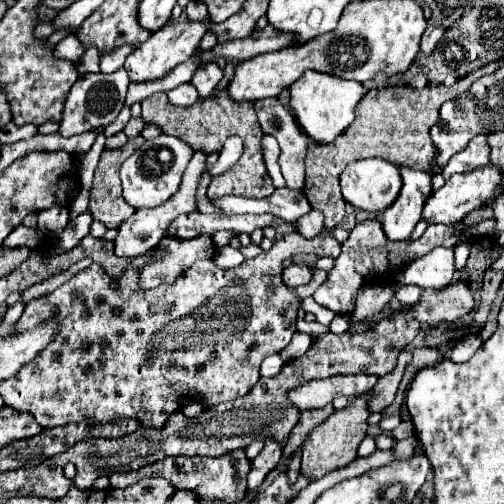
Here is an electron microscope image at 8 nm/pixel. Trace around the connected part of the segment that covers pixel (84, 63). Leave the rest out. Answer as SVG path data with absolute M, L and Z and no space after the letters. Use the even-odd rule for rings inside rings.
M93 45L89 47L82 55L82 59L76 63L76 67L78 67L80 75L100 72L100 59L97 48Z

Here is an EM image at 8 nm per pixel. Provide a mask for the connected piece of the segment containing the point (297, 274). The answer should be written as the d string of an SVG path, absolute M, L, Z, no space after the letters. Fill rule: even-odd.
M292 263L292 265L286 267L284 273L282 273L282 281L284 281L284 285L290 287L290 289L300 287L300 285L306 285L310 279L312 279L312 269L306 267L306 265L296 265L296 263Z

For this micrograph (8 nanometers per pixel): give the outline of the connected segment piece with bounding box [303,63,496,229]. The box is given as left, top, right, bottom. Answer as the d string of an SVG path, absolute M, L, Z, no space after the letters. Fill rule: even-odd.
M496 63L484 65L464 79L456 81L450 87L434 85L424 89L414 89L408 85L396 87L382 87L368 91L360 105L358 105L358 119L338 137L338 141L330 145L318 145L310 141L310 149L305 158L306 179L303 193L308 197L312 209L324 213L324 227L332 229L344 219L344 199L338 187L338 177L344 167L354 159L364 157L382 157L398 167L406 165L410 169L422 169L426 173L434 173L434 143L430 141L430 127L438 121L438 111L444 101L462 95L474 79L482 77L484 73L492 73Z

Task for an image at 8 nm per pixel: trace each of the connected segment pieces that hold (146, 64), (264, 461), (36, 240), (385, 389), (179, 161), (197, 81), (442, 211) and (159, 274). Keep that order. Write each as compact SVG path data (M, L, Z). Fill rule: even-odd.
M170 21L170 23L166 23L158 33L154 33L146 43L136 47L136 51L126 57L124 69L128 71L130 81L144 83L144 81L162 79L168 71L172 71L176 65L186 61L198 49L198 43L200 43L202 35L208 31L208 27L210 27L210 21L204 21L204 23Z
M274 439L264 441L264 449L260 451L260 455L250 463L250 473L246 477L246 485L248 485L248 493L252 493L254 489L258 489L262 485L262 481L266 479L266 475L278 465L282 457L282 447L280 443L276 443Z
M20 225L18 229L14 229L10 235L4 240L2 246L7 248L15 248L27 246L30 249L37 248L44 234L37 228L28 228Z
M402 351L400 357L398 357L398 365L394 371L386 373L384 377L378 379L378 383L374 385L374 389L370 391L370 399L368 399L368 409L372 411L378 411L382 413L396 397L396 389L398 389L398 383L402 379L402 373L404 373L404 367L408 365L408 361L412 359L412 353L410 351Z
M160 135L156 139L150 139L138 149L132 157L128 157L122 165L120 177L122 177L122 197L128 205L134 209L140 207L158 207L166 203L176 191L182 181L182 173L192 159L192 149L178 137Z
M206 63L202 67L198 67L198 71L192 75L190 83L196 87L200 99L210 97L210 93L214 91L214 87L218 85L218 81L222 79L222 69L216 63Z
M492 165L476 169L476 171L470 171L470 173L460 173L460 175L456 173L444 183L444 187L440 187L438 191L432 191L430 199L426 199L426 205L424 205L424 211L422 211L422 219L426 223L442 223L442 225L450 225L452 223L452 225L456 225L470 211L482 207L486 203L486 199L494 195L494 191L498 189L500 181L502 181L502 175Z
M200 235L200 237L184 239L184 241L178 241L174 237L164 237L160 241L160 247L166 249L166 257L152 261L140 271L140 289L172 283L194 261L212 259L216 253L216 245L210 235Z

